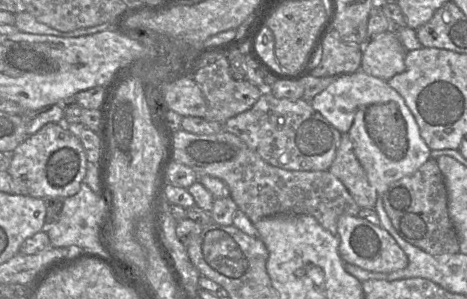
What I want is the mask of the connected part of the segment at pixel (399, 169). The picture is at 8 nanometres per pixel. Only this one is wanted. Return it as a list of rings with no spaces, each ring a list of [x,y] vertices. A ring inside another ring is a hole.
[[[359,107],[357,110],[348,135],[353,143],[354,153],[365,170],[370,185],[376,190],[378,195],[382,196],[391,183],[414,173],[426,162],[426,158],[417,165],[418,158],[416,158],[416,152],[410,152],[409,160],[406,159],[398,162],[398,164],[389,165],[385,149],[371,143],[366,135],[364,129],[364,109],[365,107]]]

